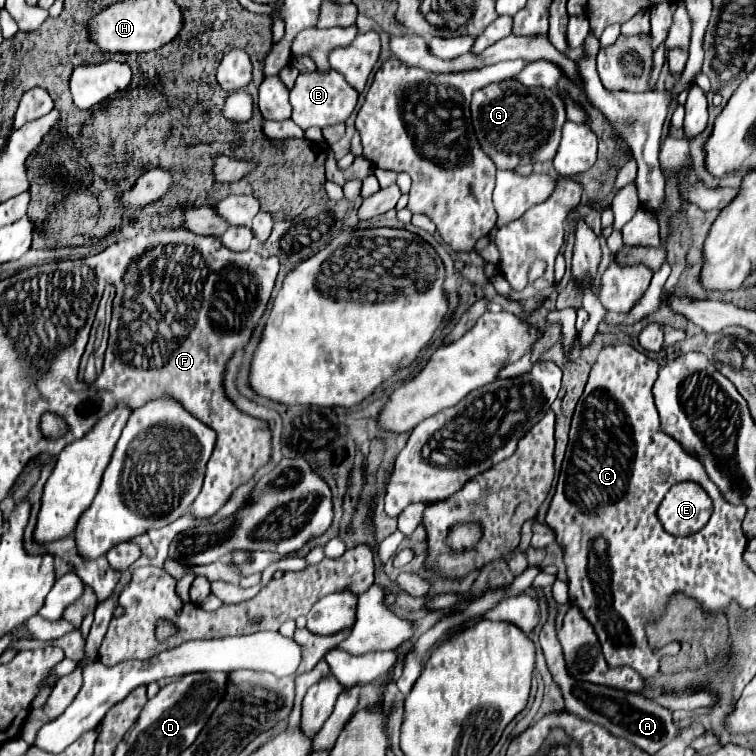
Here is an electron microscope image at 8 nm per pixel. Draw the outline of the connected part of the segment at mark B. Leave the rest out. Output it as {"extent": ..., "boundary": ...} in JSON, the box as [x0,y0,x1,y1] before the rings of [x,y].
{"extent":[290,71,358,129],"boundary":[[[330,71],[326,75],[320,73],[300,73],[296,79],[296,85],[290,89],[290,103],[292,103],[292,119],[302,127],[308,129],[312,125],[316,127],[328,127],[336,123],[344,123],[350,113],[354,111],[358,101],[358,91],[348,85],[348,81],[336,73]]]}

